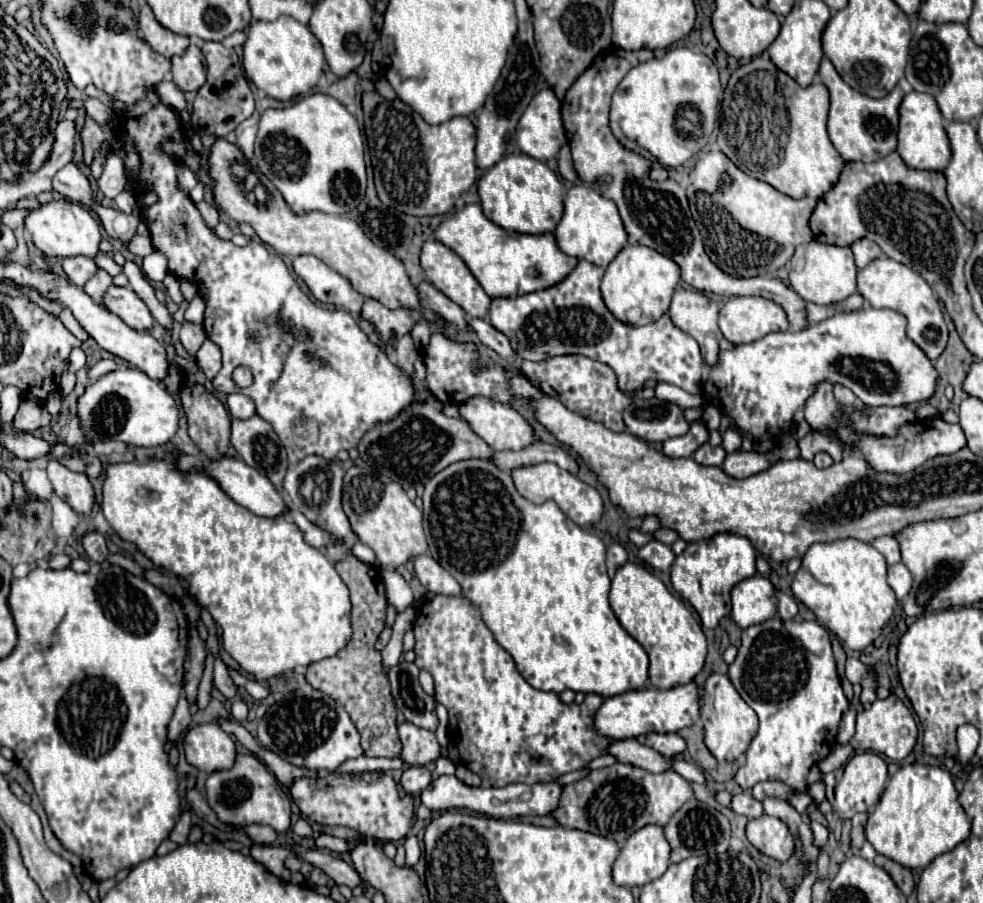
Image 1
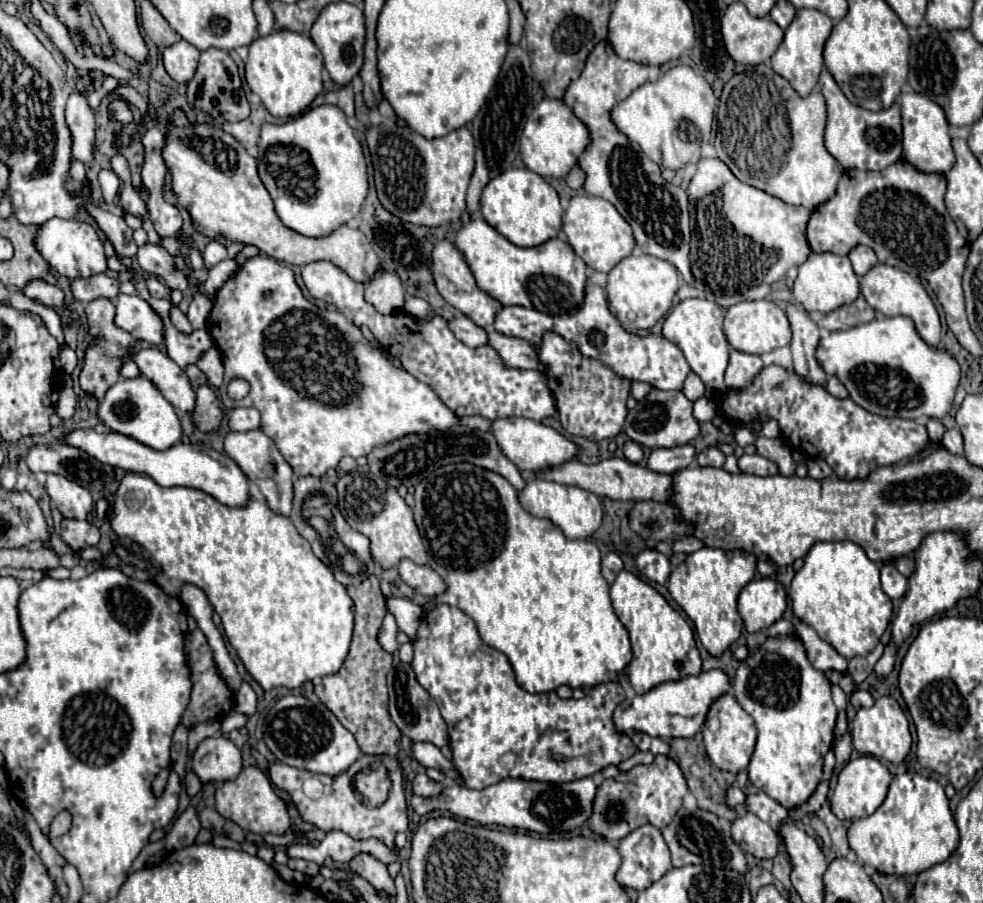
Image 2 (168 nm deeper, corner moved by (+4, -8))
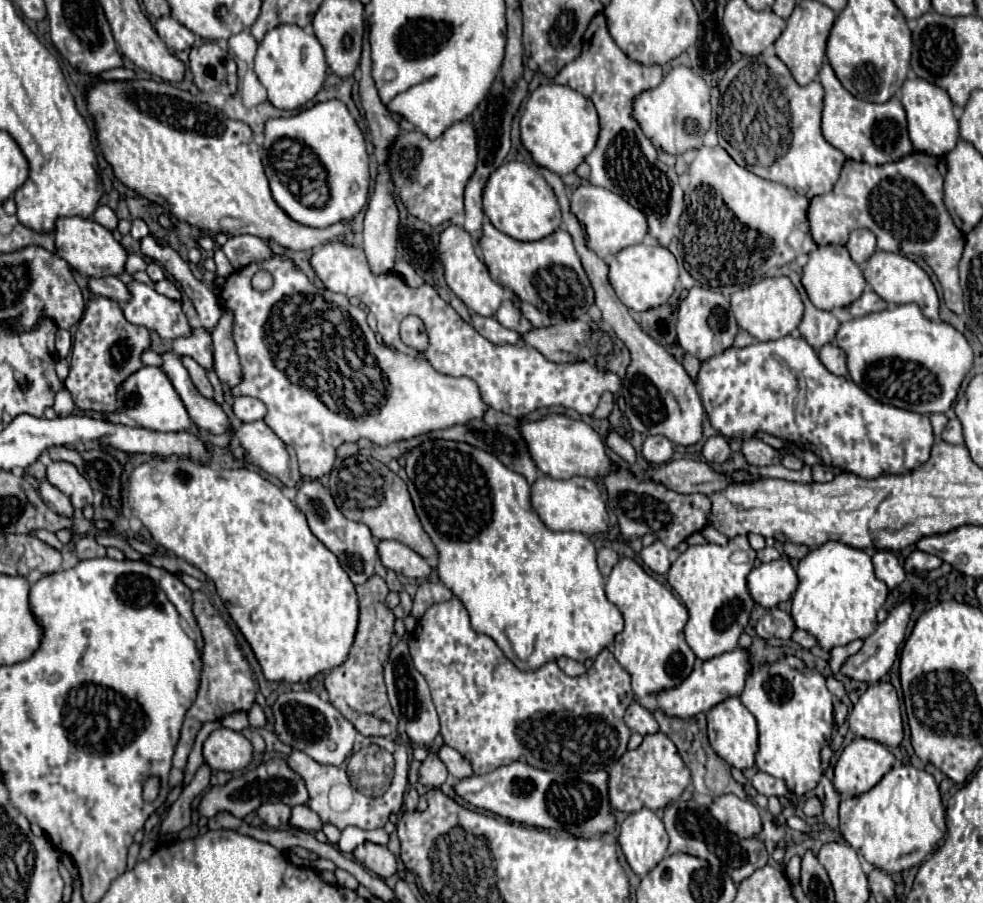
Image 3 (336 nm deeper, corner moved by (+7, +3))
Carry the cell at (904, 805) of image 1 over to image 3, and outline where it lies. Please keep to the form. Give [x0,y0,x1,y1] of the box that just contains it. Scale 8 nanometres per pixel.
[840,765,946,873]

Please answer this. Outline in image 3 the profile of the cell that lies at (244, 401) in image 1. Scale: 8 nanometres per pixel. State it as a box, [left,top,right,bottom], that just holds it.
[234,397,266,423]

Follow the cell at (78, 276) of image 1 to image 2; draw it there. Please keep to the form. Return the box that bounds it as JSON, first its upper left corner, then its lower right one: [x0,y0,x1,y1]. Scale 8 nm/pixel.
[71,274,119,302]

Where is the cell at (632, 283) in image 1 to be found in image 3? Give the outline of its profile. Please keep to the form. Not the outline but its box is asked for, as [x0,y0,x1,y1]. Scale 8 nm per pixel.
[610,243,678,311]

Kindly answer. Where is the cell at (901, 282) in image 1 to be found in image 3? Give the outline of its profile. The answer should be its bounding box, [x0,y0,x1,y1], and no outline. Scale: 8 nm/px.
[864,251,938,321]

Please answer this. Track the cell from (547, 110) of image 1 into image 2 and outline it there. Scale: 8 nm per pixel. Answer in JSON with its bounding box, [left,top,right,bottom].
[521,98,589,178]

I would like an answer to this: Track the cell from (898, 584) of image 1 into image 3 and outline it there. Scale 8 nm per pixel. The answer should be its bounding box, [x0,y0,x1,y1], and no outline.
[872,551,906,589]

